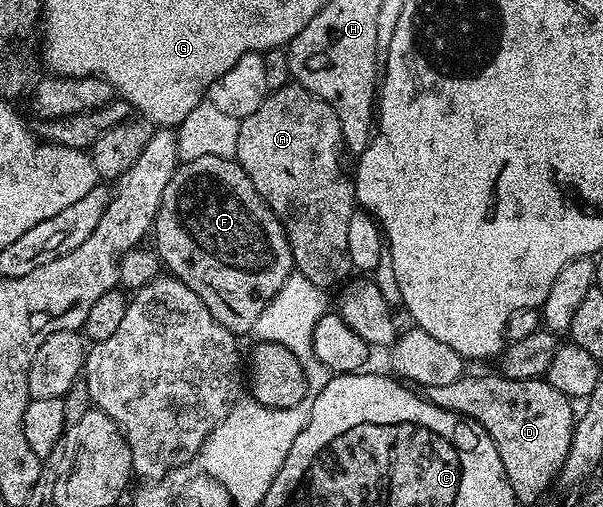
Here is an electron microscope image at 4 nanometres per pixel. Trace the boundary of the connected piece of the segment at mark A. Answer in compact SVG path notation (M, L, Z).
M297 82L285 84L280 90L270 92L252 114L241 117L238 165L252 178L252 186L282 223L297 275L308 278L312 286L326 290L333 284L341 285L351 275L348 258L348 221L356 211L353 179L342 169L344 145L340 118L316 94Z

